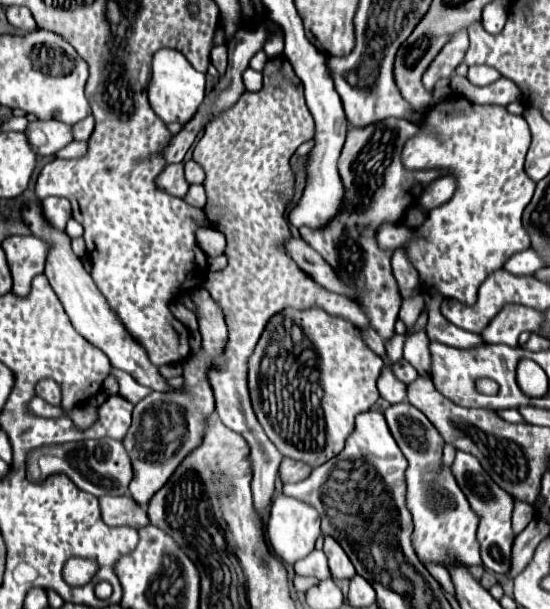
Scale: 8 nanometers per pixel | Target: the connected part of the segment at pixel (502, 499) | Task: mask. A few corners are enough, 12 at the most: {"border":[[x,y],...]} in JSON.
{"border":[[455,453],[453,475],[481,515],[483,565],[507,575],[515,533],[513,497]]}

